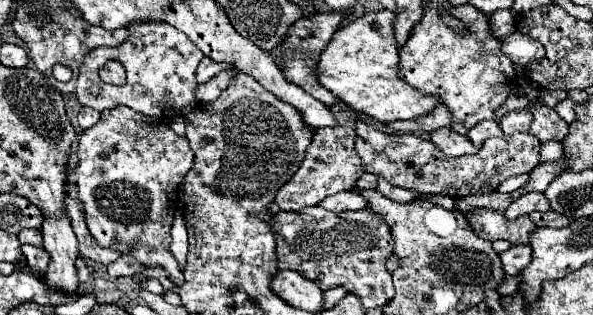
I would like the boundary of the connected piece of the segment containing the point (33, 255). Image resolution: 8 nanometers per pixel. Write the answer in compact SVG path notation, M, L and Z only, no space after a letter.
M26 244L26 246L22 246L22 260L18 260L18 262L28 266L28 270L36 278L42 278L46 274L46 266L48 266L48 252L44 248Z

